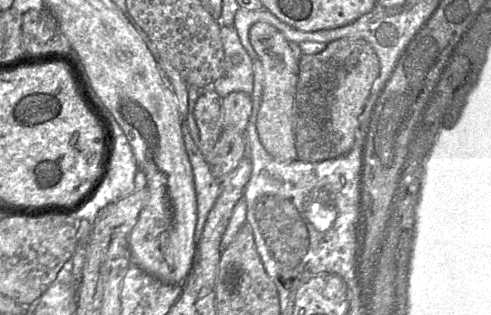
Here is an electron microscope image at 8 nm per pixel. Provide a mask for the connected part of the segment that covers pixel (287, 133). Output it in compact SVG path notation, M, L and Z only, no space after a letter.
M264 22L252 25L249 39L264 70L264 89L256 127L265 150L279 161L297 159L295 147L295 97L298 83L299 59L294 56L288 40L275 27Z

